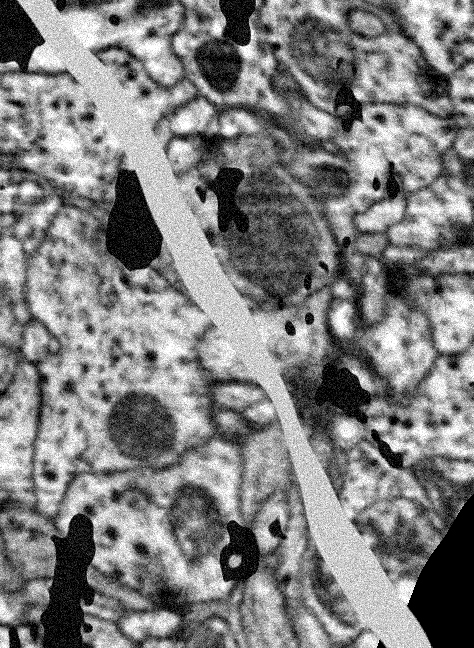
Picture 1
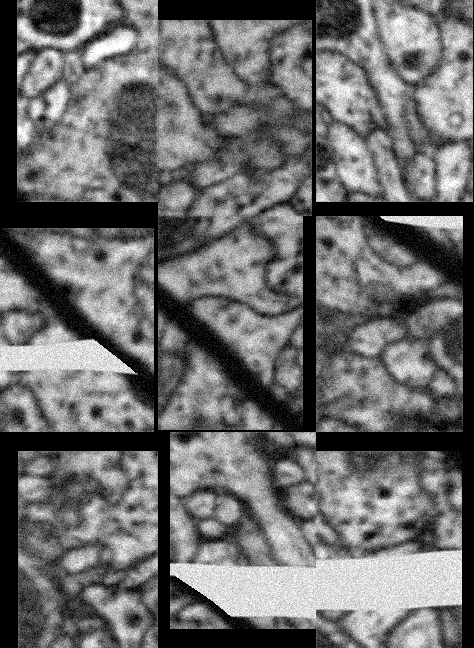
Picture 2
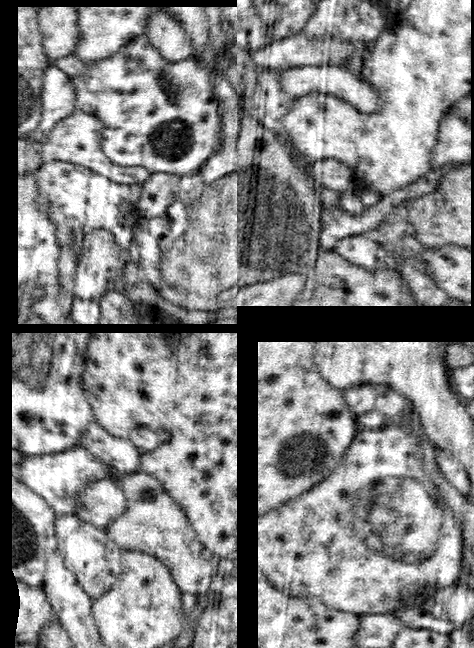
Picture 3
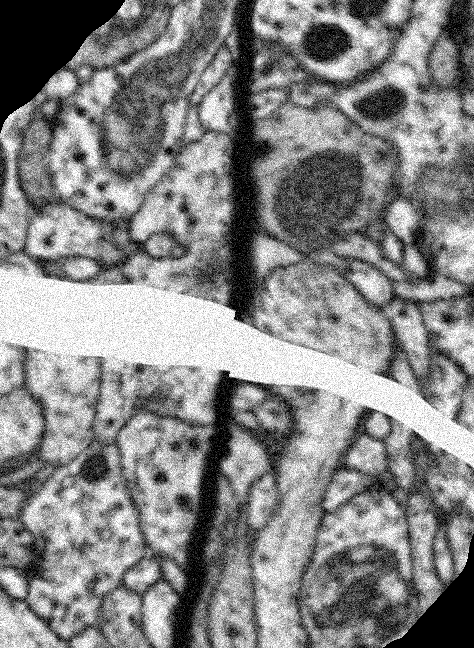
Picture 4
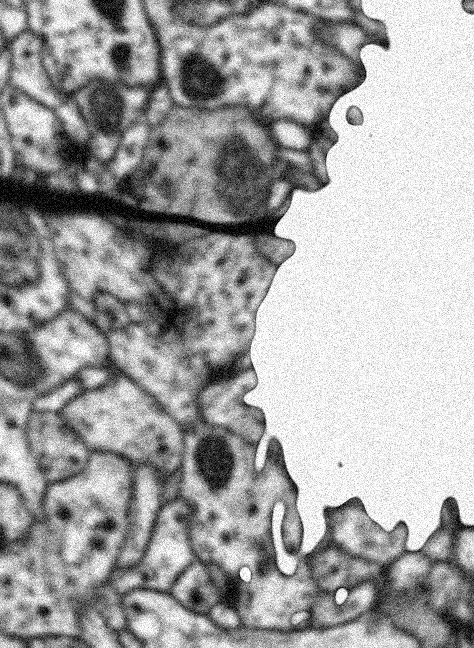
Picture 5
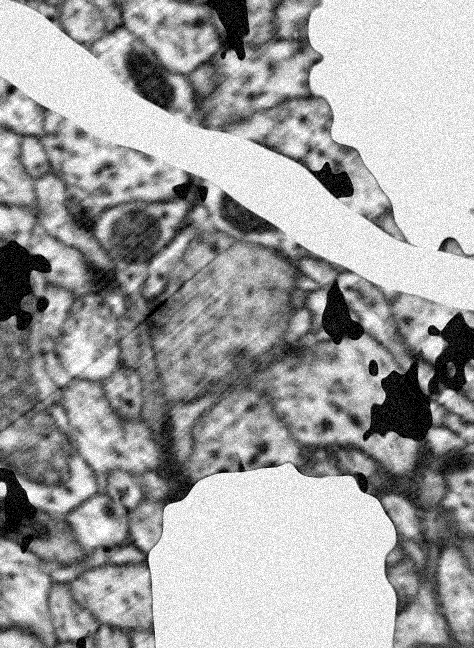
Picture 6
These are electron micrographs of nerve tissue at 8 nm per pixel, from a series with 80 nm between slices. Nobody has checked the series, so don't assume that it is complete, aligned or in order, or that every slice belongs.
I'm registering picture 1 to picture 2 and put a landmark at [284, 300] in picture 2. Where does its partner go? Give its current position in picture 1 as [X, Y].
[173, 71]

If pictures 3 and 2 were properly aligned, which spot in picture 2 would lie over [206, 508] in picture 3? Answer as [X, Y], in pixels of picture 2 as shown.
[230, 25]

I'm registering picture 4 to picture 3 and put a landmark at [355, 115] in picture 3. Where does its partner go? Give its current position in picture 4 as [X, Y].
[473, 201]

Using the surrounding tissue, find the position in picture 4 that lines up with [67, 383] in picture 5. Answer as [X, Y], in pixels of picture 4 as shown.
[67, 263]

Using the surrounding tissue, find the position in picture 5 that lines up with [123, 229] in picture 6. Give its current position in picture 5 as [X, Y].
[93, 97]

